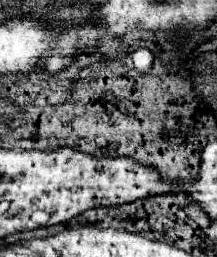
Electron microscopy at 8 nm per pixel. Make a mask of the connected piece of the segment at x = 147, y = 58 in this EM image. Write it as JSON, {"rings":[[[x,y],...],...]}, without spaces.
{"rings":[[[133,52],[133,64],[137,70],[145,70],[153,64],[153,54],[151,52]]]}

